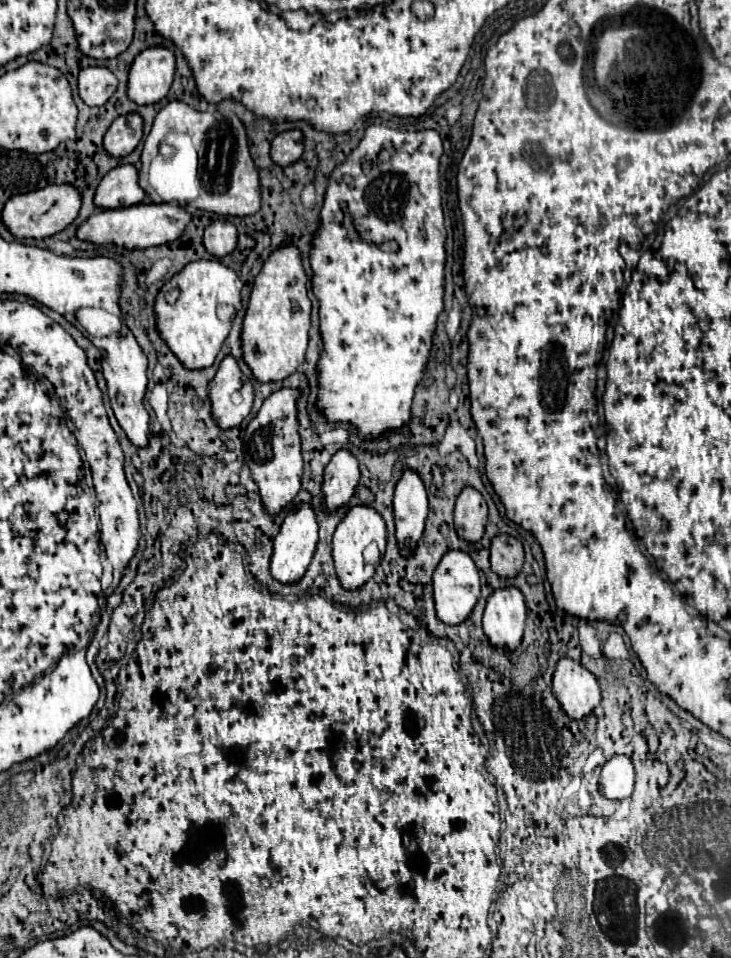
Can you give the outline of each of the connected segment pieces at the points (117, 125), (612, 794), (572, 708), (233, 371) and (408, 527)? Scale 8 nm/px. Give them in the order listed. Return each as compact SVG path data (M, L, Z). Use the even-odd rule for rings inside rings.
M138 114L118 116L104 134L104 150L114 158L122 158L128 156L138 146L140 140L142 118Z
M628 756L610 758L600 772L600 794L610 800L630 798L634 788L634 766Z
M570 658L558 662L552 678L552 692L572 720L586 718L600 704L596 676Z
M226 356L216 376L210 380L210 404L212 404L212 418L214 422L228 430L238 426L252 410L252 384L244 378L238 362L232 356Z
M406 470L394 492L394 522L400 554L408 556L424 534L428 518L428 498L420 476Z

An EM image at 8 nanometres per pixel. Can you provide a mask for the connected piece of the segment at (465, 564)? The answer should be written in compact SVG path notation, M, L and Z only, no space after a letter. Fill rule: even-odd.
M450 550L448 554L444 554L434 572L434 604L438 620L442 620L444 624L464 622L472 614L478 598L480 598L480 578L472 558L460 550Z

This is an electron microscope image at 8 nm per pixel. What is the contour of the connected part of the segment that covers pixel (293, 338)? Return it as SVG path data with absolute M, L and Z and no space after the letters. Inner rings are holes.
M286 244L270 254L260 274L254 278L248 306L250 310L242 320L240 334L244 362L250 366L258 382L278 382L288 378L304 362L312 308L306 290L306 274L302 270L300 252L296 246ZM292 304L296 304L298 310L294 310Z

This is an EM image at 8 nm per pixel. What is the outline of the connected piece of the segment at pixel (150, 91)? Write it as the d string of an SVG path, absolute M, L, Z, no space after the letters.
M146 48L130 66L128 98L140 106L160 102L170 90L174 70L176 60L168 48Z

